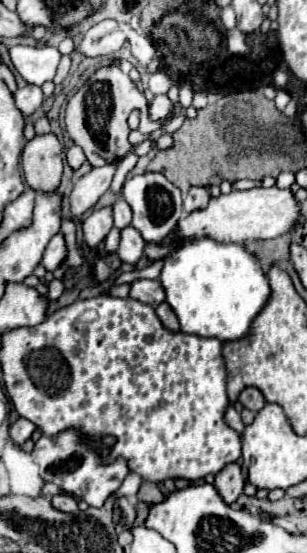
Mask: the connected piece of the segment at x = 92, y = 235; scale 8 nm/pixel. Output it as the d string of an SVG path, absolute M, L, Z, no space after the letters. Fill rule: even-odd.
M104 206L100 210L94 210L84 222L82 222L82 230L84 230L84 242L88 248L96 248L106 234L110 232L110 228L114 226L112 220L112 206Z

